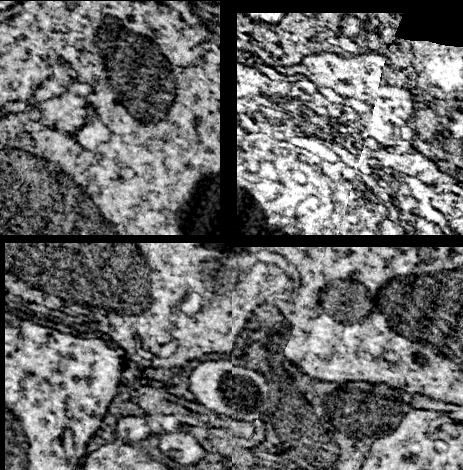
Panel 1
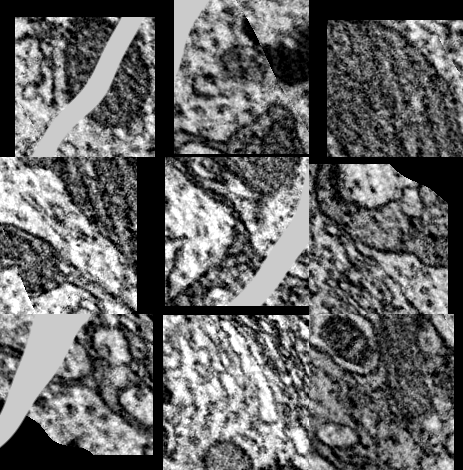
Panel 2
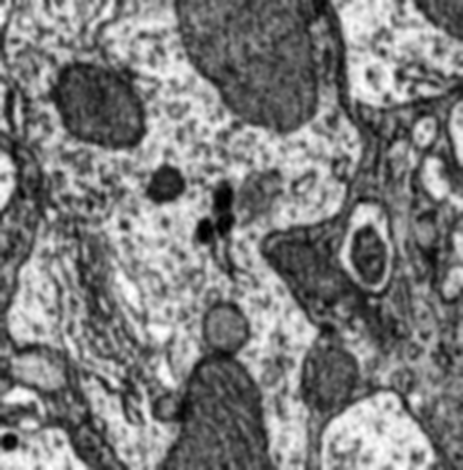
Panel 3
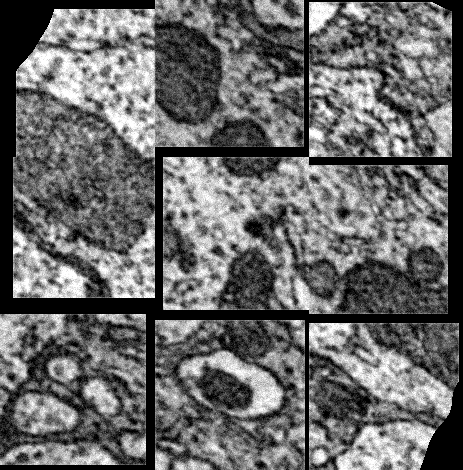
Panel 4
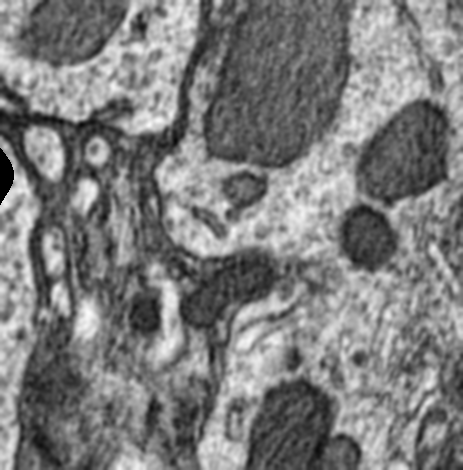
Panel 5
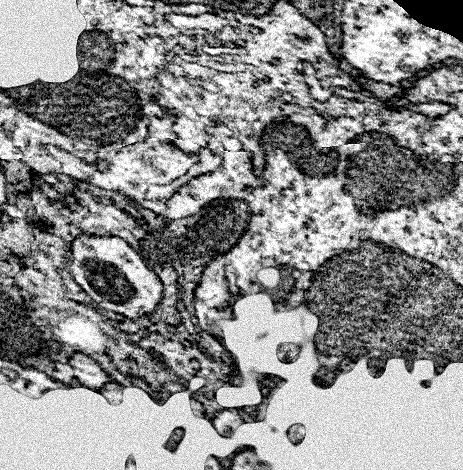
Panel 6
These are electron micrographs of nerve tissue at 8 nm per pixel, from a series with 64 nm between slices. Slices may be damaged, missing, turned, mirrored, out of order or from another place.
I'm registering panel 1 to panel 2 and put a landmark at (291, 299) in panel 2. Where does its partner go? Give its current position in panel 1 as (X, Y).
(173, 393)

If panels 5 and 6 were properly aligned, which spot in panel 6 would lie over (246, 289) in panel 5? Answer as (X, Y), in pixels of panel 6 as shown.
(199, 221)

